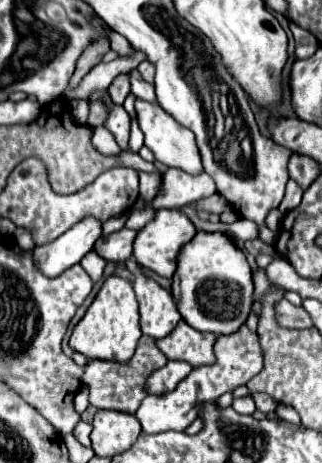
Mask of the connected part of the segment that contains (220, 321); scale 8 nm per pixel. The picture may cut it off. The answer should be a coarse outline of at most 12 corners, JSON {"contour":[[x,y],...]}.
{"contour":[[198,231],[172,279],[190,327],[230,335],[254,303],[244,253]]}

